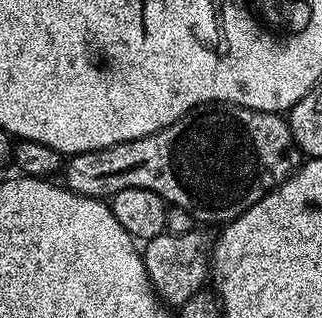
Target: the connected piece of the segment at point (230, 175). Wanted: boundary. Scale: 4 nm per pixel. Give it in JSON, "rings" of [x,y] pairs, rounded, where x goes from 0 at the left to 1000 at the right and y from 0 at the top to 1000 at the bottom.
{"rings":[[[630,327],[627,336],[599,340],[593,352],[571,358],[547,384],[534,384],[534,396],[500,403],[484,421],[460,421],[447,434],[422,434],[410,447],[335,459],[323,472],[252,478],[242,491],[214,494],[199,516],[199,557],[205,553],[199,579],[202,588],[224,594],[236,610],[307,623],[339,623],[357,616],[373,597],[398,597],[401,591],[472,597],[484,610],[497,610],[497,623],[516,632],[519,645],[559,660],[584,660],[584,673],[596,673],[596,686],[618,708],[652,711],[640,704],[677,704],[674,711],[699,711],[717,692],[730,692],[745,673],[767,667],[783,648],[795,648],[795,635],[807,635],[807,623],[829,616],[845,594],[873,585],[910,541],[922,541],[932,525],[925,491],[932,494],[932,469],[925,450],[913,443],[913,425],[885,362],[857,352],[783,346],[742,327]]]}

